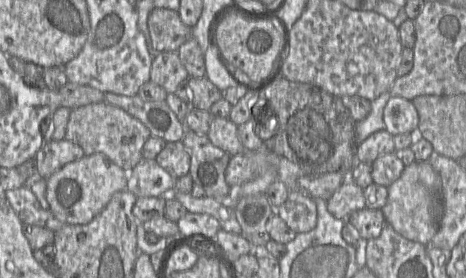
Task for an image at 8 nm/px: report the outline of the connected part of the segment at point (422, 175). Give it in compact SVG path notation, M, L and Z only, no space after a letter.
M415 161L406 166L400 177L388 186L384 217L403 237L428 246L437 233L443 212L442 183L429 161Z

